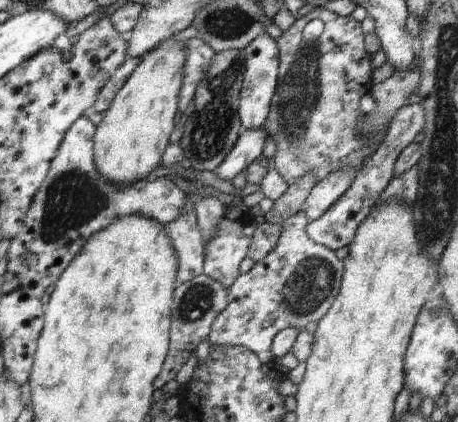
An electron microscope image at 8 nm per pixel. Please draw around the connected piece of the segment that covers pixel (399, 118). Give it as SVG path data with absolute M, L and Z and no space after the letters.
M406 104L402 110L396 112L396 116L392 118L384 140L380 142L380 148L370 154L370 158L366 158L362 162L360 172L356 174L354 182L350 184L350 188L342 194L342 198L338 198L318 220L310 220L308 224L304 224L306 234L320 246L326 246L328 250L336 252L342 246L350 246L350 242L354 240L356 228L358 224L366 218L366 214L372 210L372 204L378 202L382 190L386 188L386 184L390 182L390 178L394 176L394 162L398 158L398 154L412 142L412 138L424 130L426 118L424 118L424 108L420 104Z

